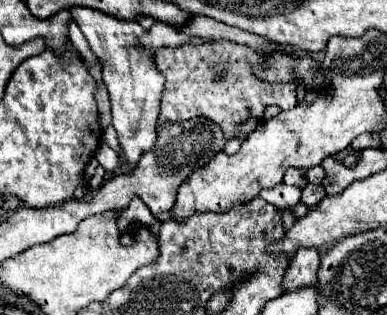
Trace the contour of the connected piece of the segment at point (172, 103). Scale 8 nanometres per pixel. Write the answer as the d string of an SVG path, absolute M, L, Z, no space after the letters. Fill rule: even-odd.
M191 38L177 48L159 48L155 52L155 64L165 76L159 124L175 124L195 116L205 116L215 120L227 138L241 138L261 124L265 106L275 104L281 110L295 108L295 84L259 82L251 72L259 62L261 60L255 50L229 40L207 42Z

